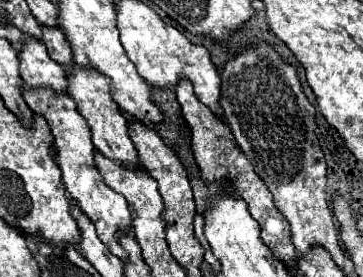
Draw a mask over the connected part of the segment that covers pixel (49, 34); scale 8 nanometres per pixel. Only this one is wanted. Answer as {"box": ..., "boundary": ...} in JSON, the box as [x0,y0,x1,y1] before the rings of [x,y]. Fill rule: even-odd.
{"box":[41,24,73,70],"boundary":[[[41,24],[41,34],[43,34],[43,44],[47,46],[51,58],[55,58],[55,62],[63,64],[63,68],[67,70],[67,66],[73,66],[73,54],[69,48],[69,42],[65,40],[63,32],[57,26],[43,26]]]}

